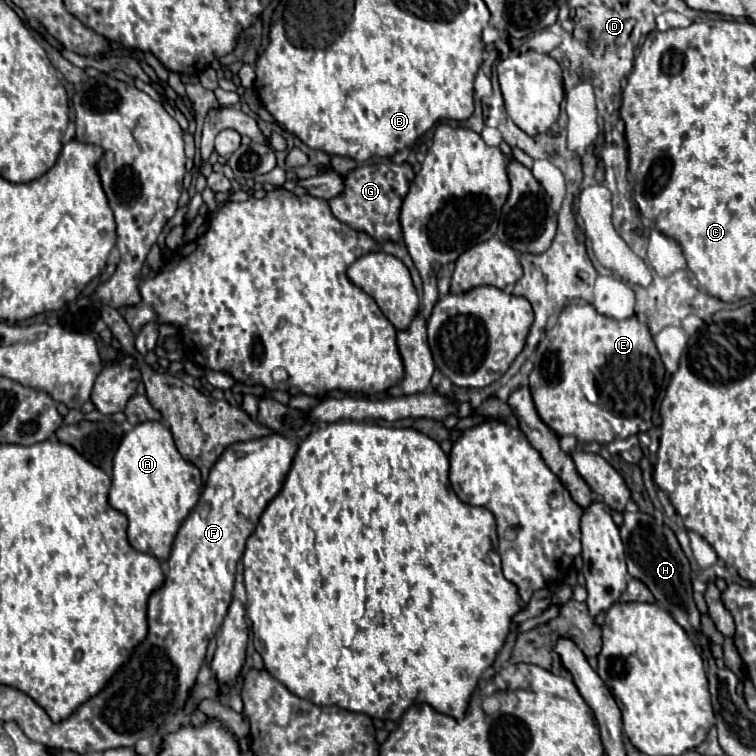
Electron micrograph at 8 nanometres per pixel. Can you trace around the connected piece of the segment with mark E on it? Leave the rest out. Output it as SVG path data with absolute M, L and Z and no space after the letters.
M570 303L538 345L532 361L534 369L530 373L530 385L536 411L540 419L560 437L572 435L580 441L596 441L604 445L612 439L626 439L652 427L654 401L664 383L666 369L648 325L640 323L636 315L624 321L614 321L610 317L602 317L590 303Z

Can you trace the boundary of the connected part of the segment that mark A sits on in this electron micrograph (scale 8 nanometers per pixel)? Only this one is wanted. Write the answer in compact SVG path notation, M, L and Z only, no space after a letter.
M146 421L124 435L114 455L114 475L110 487L110 505L128 517L128 541L140 551L166 561L182 521L200 499L202 477L196 465L190 465L178 453L170 429L160 421Z

